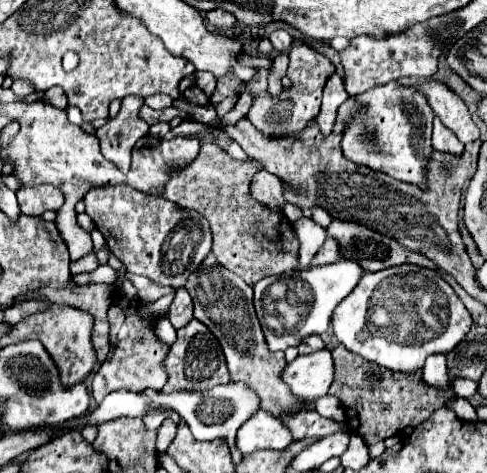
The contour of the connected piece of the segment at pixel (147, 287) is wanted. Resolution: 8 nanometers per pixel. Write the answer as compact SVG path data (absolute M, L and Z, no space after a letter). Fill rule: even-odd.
M128 275L128 278L133 282L137 289L139 300L142 303L155 302L157 300L157 294L159 297L171 294L174 292L172 287L161 287L157 289L157 283L153 283L145 276Z

